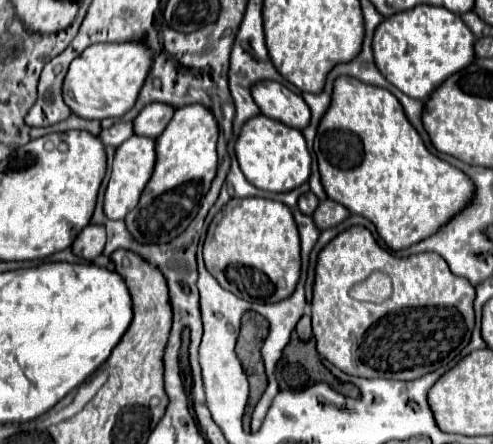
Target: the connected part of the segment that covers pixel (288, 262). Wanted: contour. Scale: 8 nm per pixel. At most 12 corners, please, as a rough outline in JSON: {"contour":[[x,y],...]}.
{"contour":[[233,197],[203,243],[207,271],[275,303],[299,281],[287,205]]}

